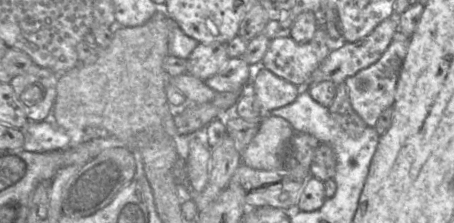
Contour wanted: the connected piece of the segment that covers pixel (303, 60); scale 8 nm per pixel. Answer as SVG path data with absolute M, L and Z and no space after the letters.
M318 25L312 39L307 43L298 43L289 35L276 35L271 38L270 45L266 51L261 66L274 73L276 76L291 82L301 88L308 89L307 82L312 72L319 67L333 48L333 43L343 41L332 41L324 27Z

